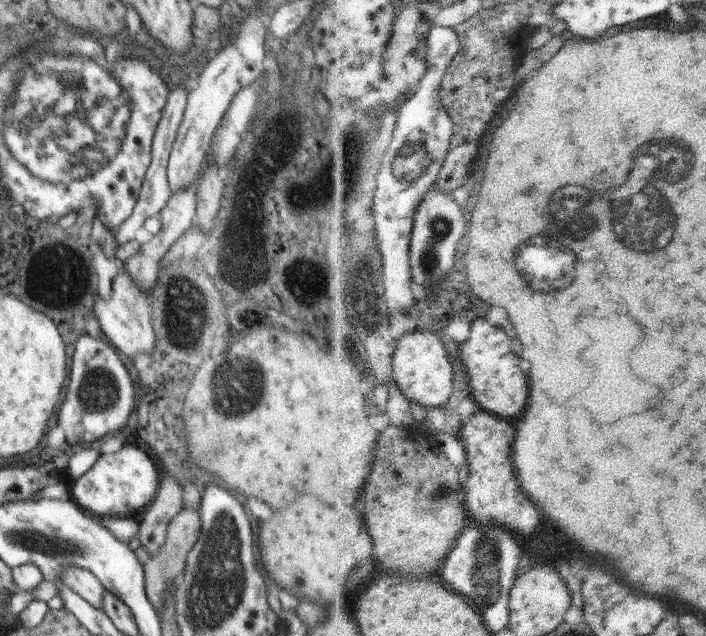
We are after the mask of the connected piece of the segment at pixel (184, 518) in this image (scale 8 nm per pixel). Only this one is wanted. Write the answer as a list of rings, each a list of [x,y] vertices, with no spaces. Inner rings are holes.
[[[183,508],[177,515],[172,518],[172,522],[168,524],[166,540],[160,548],[160,552],[156,556],[149,556],[144,564],[145,574],[145,590],[148,600],[153,606],[160,610],[164,604],[164,596],[170,588],[170,584],[175,584],[180,579],[180,575],[184,574],[186,568],[186,556],[190,554],[190,550],[194,548],[198,538],[201,535],[201,518],[198,511]]]

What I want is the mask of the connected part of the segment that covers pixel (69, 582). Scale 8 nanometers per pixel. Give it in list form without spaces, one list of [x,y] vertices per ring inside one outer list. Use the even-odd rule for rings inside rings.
[[[71,565],[70,568],[62,570],[58,579],[64,586],[68,586],[76,594],[80,594],[94,608],[102,610],[102,598],[104,598],[106,590],[95,574],[82,567]]]

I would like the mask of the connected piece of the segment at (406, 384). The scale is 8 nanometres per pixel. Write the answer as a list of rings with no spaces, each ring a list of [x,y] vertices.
[[[420,330],[404,336],[396,350],[393,378],[412,403],[431,409],[451,407],[450,398],[456,388],[456,368],[444,339],[438,333]]]

